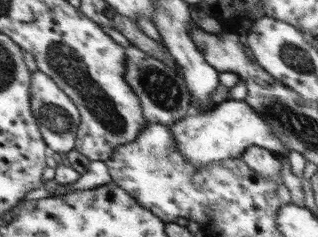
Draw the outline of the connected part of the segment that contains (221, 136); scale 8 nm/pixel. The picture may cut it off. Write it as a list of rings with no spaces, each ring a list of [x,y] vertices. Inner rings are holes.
[[[229,99],[216,105],[209,111],[190,111],[188,115],[172,126],[175,134],[176,145],[180,152],[195,166],[211,165],[215,161],[241,158],[250,146],[262,146],[279,154],[287,148],[281,139],[272,132],[267,119],[247,102],[246,99]]]

